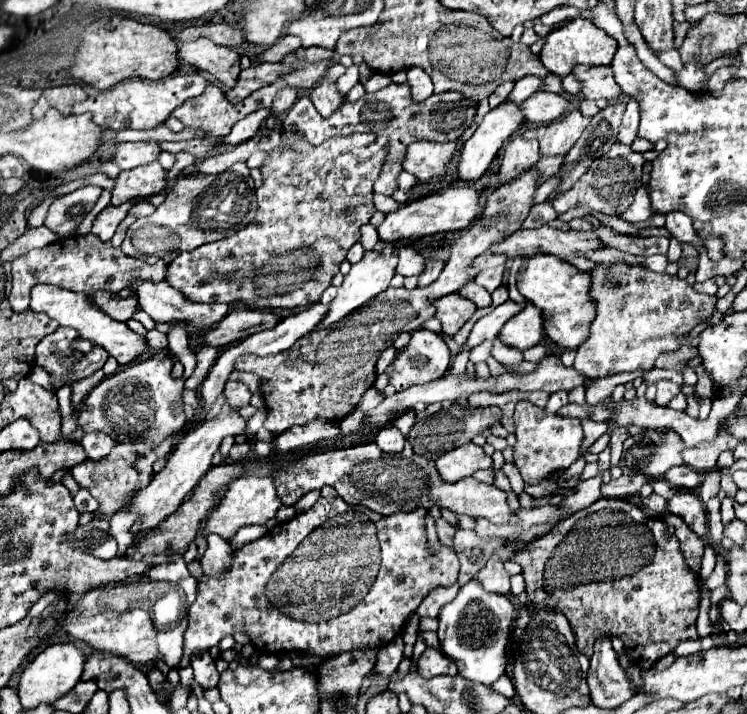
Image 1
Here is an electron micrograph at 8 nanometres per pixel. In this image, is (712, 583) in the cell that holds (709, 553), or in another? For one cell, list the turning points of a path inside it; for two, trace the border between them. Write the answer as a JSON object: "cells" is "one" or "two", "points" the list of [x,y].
{"cells":"two","points":[[702,584],[704,580],[708,576],[710,576],[710,574],[712,574],[712,572],[714,571],[714,568],[716,567],[717,553],[719,551]]}

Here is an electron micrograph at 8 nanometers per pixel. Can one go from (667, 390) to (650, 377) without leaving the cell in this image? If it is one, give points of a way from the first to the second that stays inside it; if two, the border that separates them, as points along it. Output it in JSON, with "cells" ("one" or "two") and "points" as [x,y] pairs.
{"cells":"two","points":[[655,384],[660,380],[669,380],[681,385]]}

